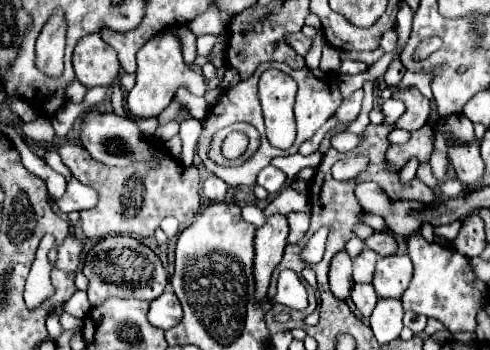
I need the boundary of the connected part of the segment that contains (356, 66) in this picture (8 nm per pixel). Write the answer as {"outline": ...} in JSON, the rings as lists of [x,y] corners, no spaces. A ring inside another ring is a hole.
{"outline":[[[343,60],[341,62],[340,73],[342,75],[356,75],[366,71],[368,68],[367,64],[359,61]]]}

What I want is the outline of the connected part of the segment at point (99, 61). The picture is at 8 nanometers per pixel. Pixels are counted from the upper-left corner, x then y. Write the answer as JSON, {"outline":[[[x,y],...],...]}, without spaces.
{"outline":[[[95,32],[77,42],[73,52],[73,68],[75,78],[83,86],[93,88],[113,82],[113,78],[119,74],[119,60],[115,50]]]}

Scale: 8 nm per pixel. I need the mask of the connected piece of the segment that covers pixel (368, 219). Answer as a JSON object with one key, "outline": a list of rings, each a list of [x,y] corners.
{"outline":[[[369,214],[369,216],[365,216],[365,220],[363,220],[365,224],[369,224],[375,232],[389,232],[389,228],[387,228],[387,222],[385,222],[385,218],[383,216],[373,216],[373,214]]]}

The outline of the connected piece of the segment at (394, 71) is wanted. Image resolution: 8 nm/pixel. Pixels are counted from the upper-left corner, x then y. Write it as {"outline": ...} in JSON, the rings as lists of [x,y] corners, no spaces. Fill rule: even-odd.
{"outline":[[[399,56],[389,64],[389,68],[387,68],[387,72],[385,72],[385,84],[387,86],[397,86],[399,82],[401,82],[401,78],[403,78],[403,74],[405,74],[405,66],[401,64],[401,60],[399,60]]]}

